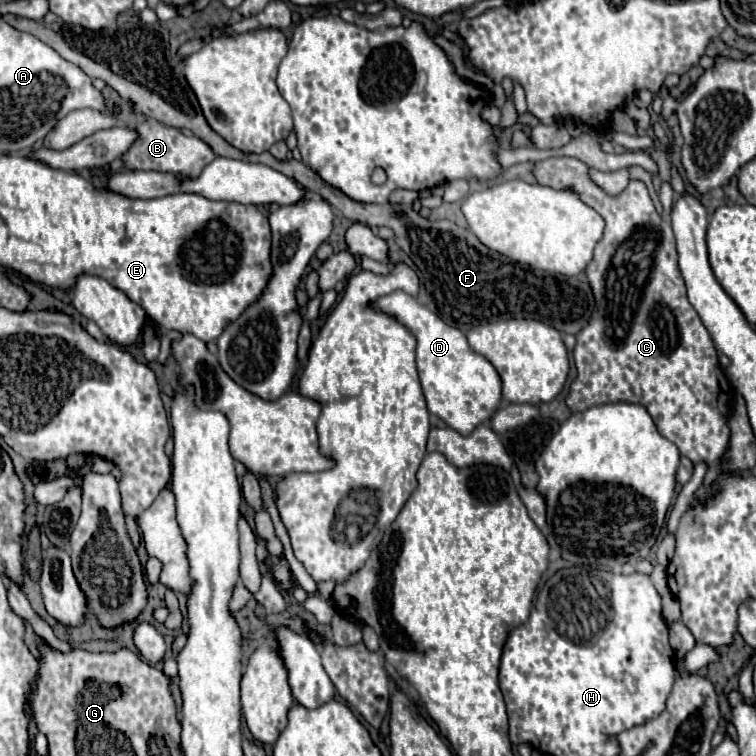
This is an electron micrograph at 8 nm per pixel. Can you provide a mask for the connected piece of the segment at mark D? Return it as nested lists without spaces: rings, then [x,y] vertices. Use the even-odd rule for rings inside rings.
[[[394,291],[378,299],[376,307],[388,315],[394,315],[402,325],[406,325],[416,341],[416,365],[428,411],[440,417],[450,429],[470,435],[474,427],[490,421],[502,403],[502,381],[494,365],[480,353],[474,353],[460,329],[446,325],[430,309],[426,309],[418,299],[404,291]]]

